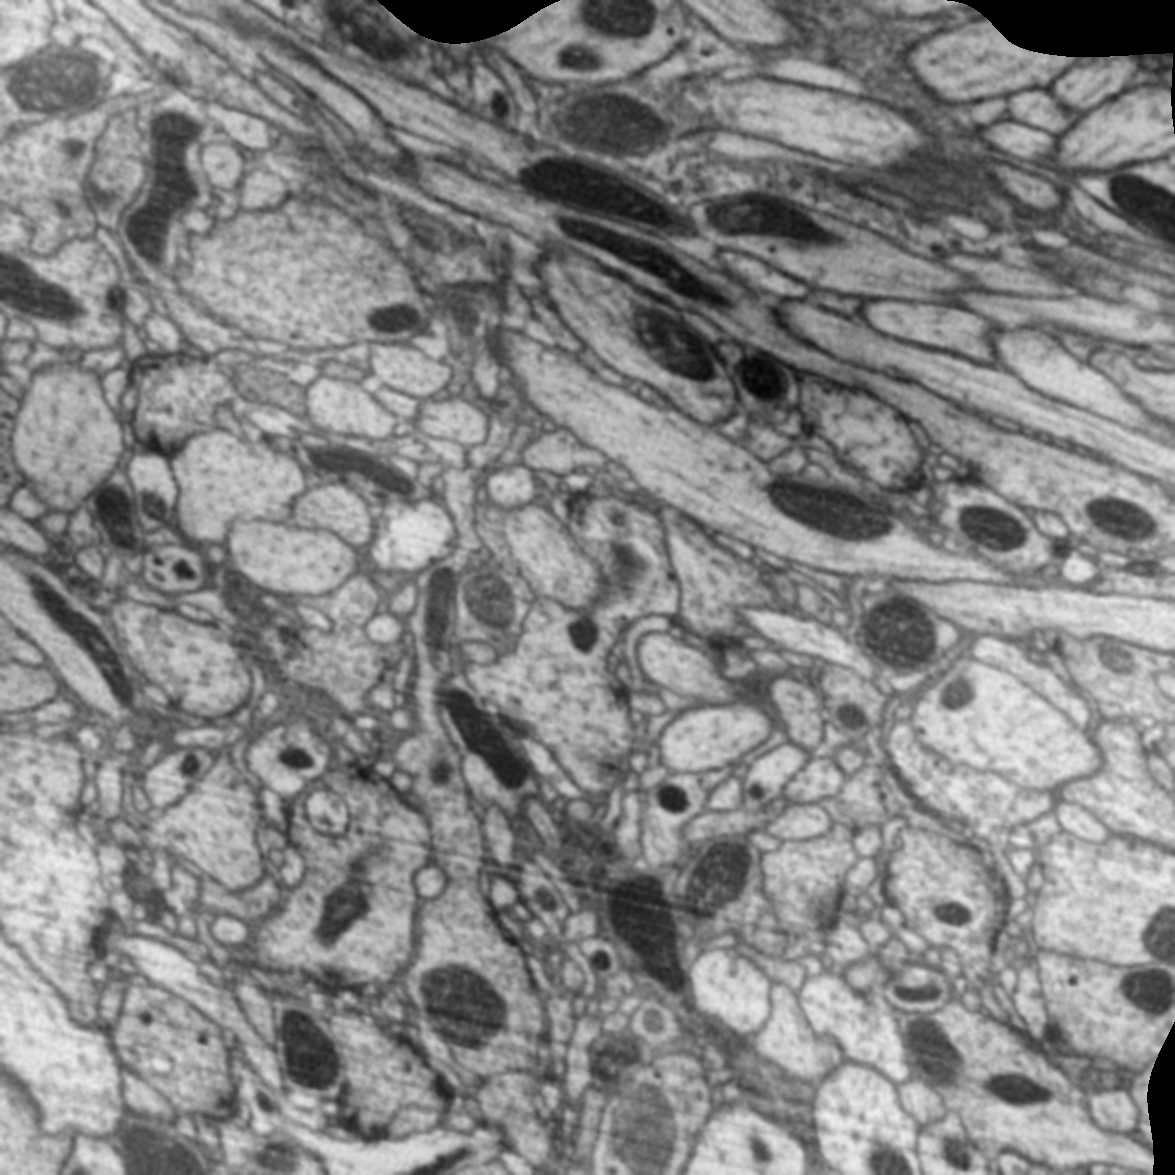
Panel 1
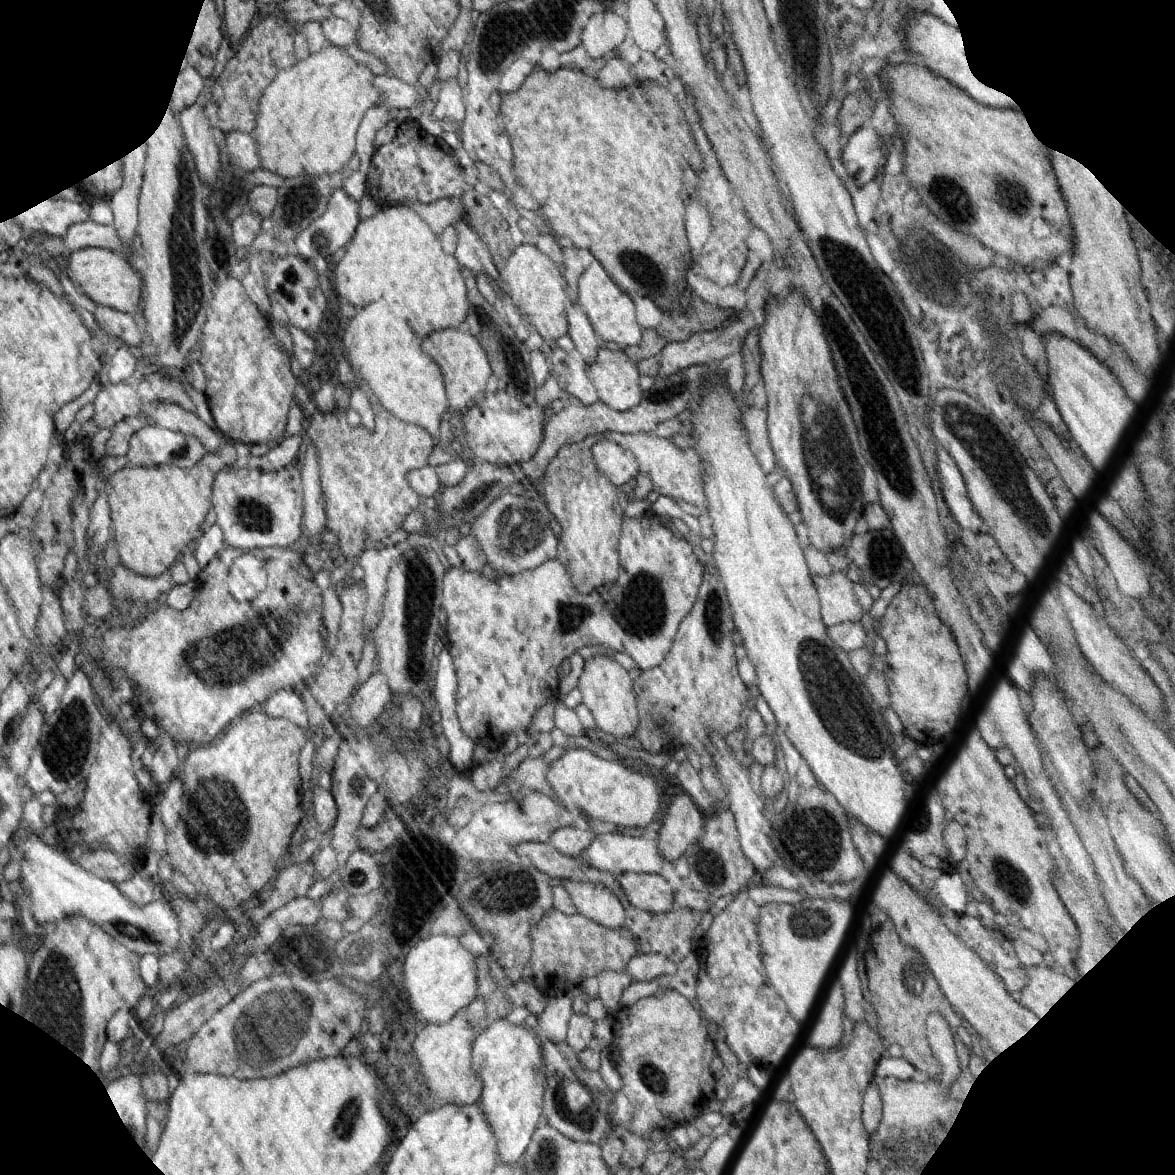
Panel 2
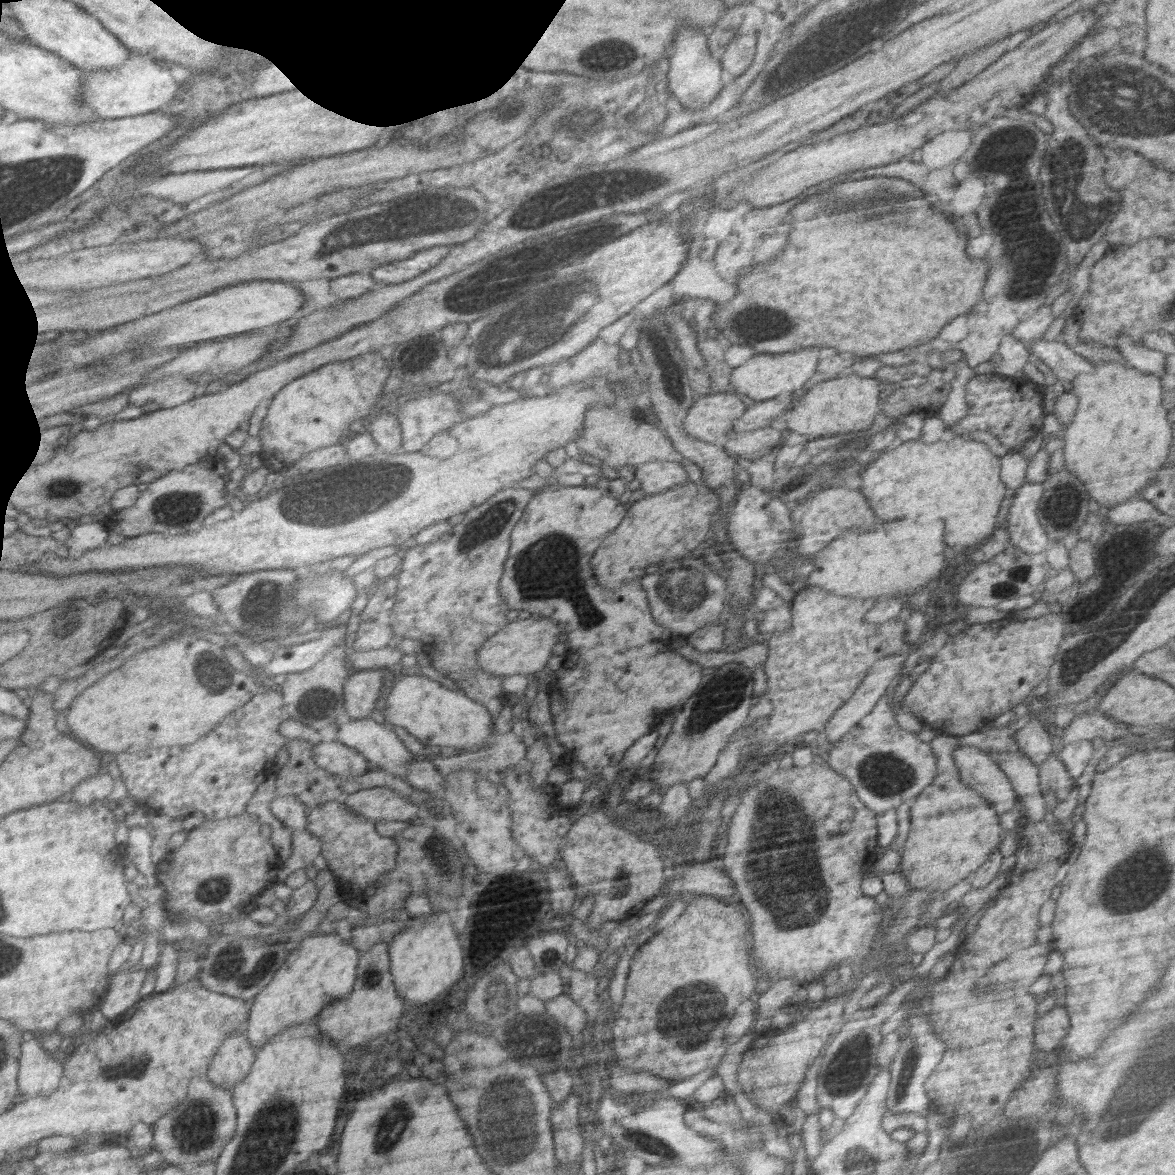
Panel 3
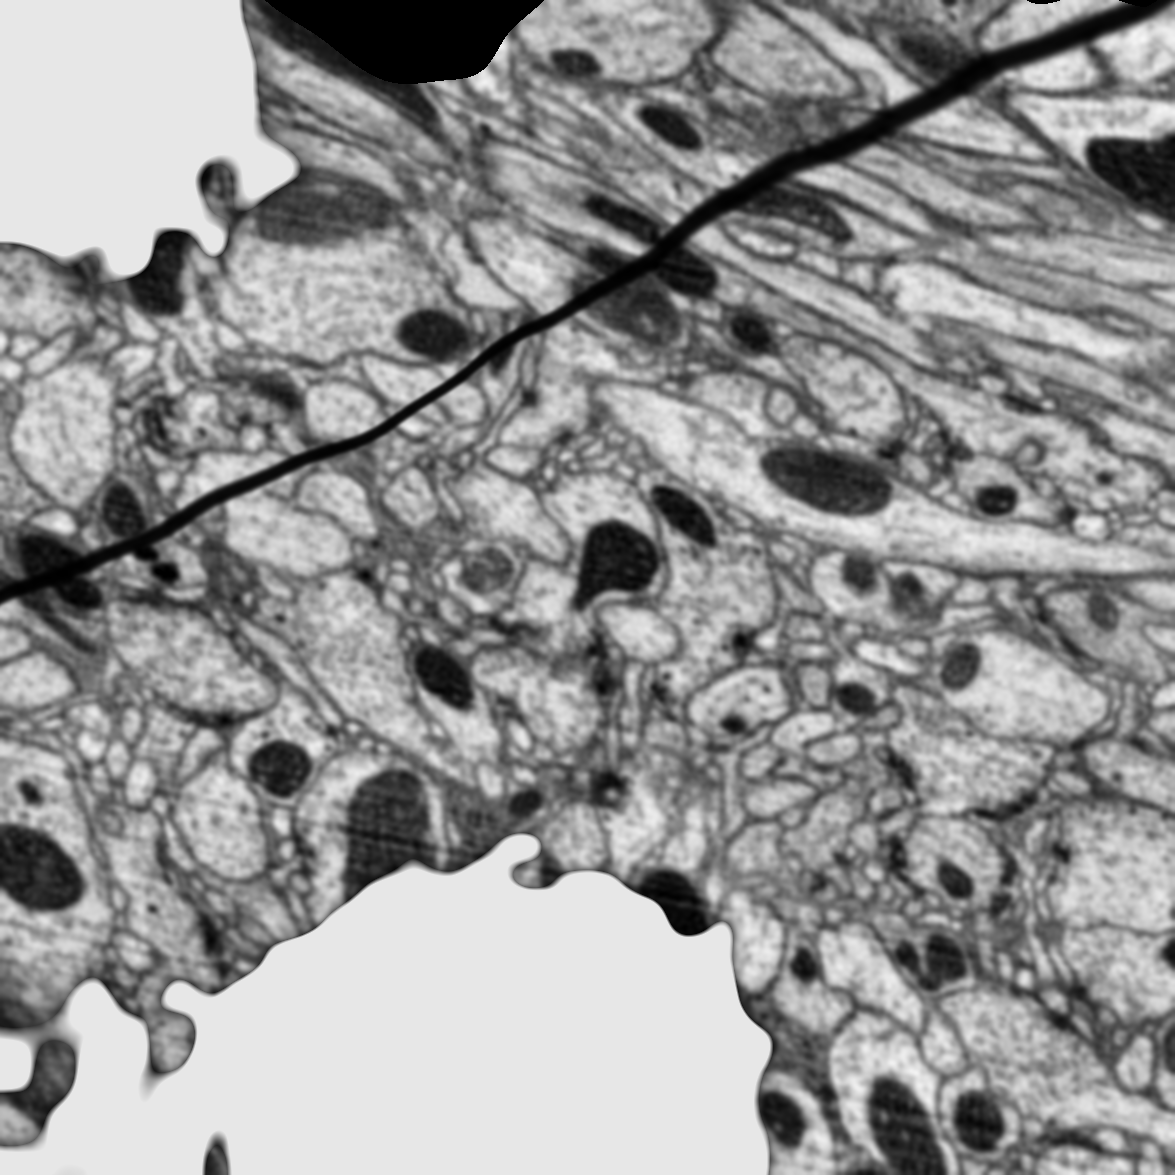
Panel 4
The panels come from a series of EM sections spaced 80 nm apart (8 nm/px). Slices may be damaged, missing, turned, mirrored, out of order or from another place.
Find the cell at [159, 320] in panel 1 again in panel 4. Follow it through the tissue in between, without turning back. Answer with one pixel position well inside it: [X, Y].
[135, 323]

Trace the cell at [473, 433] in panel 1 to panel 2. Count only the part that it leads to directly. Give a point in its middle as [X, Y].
[614, 377]

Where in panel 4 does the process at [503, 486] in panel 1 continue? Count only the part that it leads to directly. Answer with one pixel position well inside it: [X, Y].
[516, 462]

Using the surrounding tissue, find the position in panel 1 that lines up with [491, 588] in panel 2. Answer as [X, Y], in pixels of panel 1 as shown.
[509, 654]

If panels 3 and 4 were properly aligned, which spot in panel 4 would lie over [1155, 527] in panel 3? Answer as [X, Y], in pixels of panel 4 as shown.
[28, 543]

